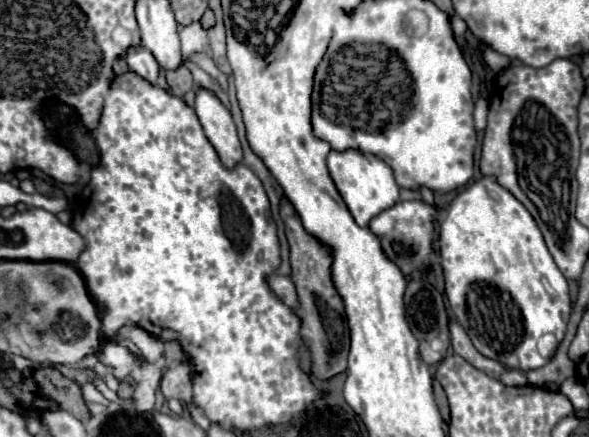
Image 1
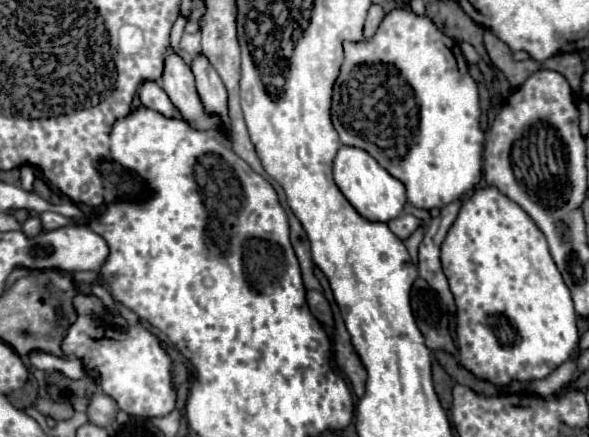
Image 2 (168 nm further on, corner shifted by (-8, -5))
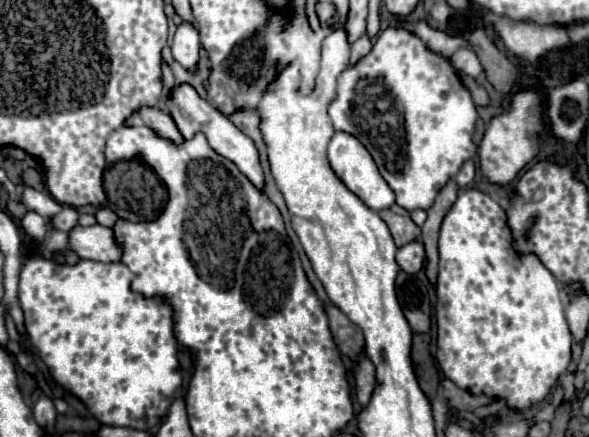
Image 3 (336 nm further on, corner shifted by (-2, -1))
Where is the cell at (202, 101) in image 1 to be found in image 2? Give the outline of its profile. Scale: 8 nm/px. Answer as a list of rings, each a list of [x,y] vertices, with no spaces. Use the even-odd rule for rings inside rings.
[[[205,56],[195,58],[191,64],[191,70],[197,82],[197,94],[203,102],[203,108],[207,110],[207,114],[215,114],[219,118],[221,122],[219,132],[229,142],[233,134],[231,134],[231,118],[229,118],[229,106],[227,106],[227,90],[221,78],[217,76],[217,72],[213,70],[213,66]]]

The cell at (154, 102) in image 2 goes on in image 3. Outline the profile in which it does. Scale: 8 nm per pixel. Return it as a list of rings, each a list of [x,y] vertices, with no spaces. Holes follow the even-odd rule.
[[[141,108],[139,116],[145,126],[149,126],[155,134],[161,134],[161,138],[169,138],[171,142],[183,142],[181,132],[177,130],[173,118],[167,112],[161,112],[159,108]]]

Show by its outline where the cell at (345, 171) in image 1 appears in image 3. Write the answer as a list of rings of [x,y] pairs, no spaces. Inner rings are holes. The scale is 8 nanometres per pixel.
[[[335,132],[335,136],[329,142],[329,162],[335,170],[335,174],[345,182],[345,186],[351,192],[355,192],[371,210],[383,210],[383,208],[389,208],[395,202],[393,190],[381,178],[371,154],[367,152],[367,148],[357,138],[353,138],[353,134]]]

